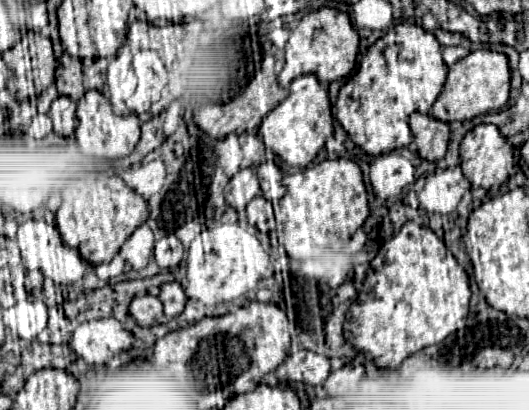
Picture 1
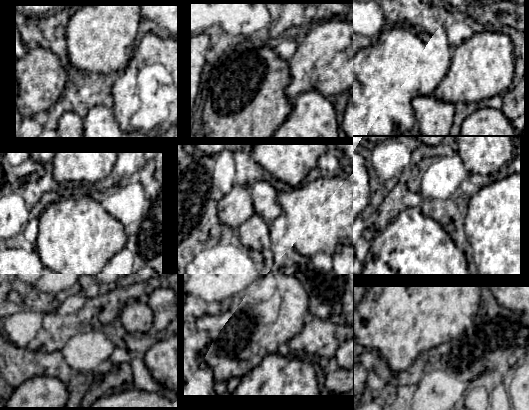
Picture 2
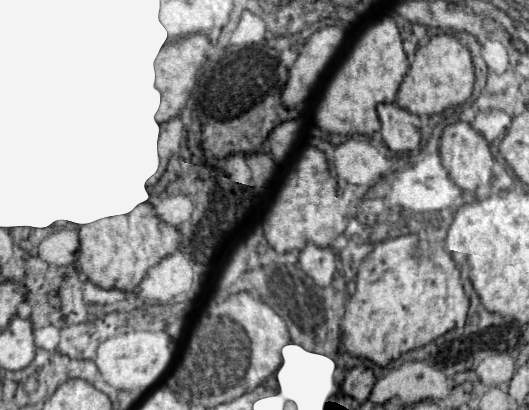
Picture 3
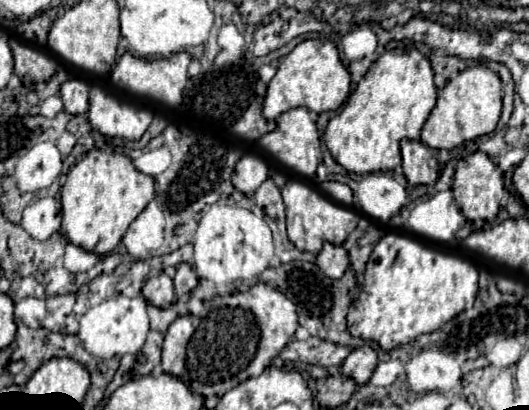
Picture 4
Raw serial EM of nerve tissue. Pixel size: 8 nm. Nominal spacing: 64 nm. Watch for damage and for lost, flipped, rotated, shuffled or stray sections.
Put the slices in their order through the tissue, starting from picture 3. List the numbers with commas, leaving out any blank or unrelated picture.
3, 4, 1, 2

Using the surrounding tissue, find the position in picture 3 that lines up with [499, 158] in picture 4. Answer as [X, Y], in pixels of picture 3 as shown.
[482, 124]

